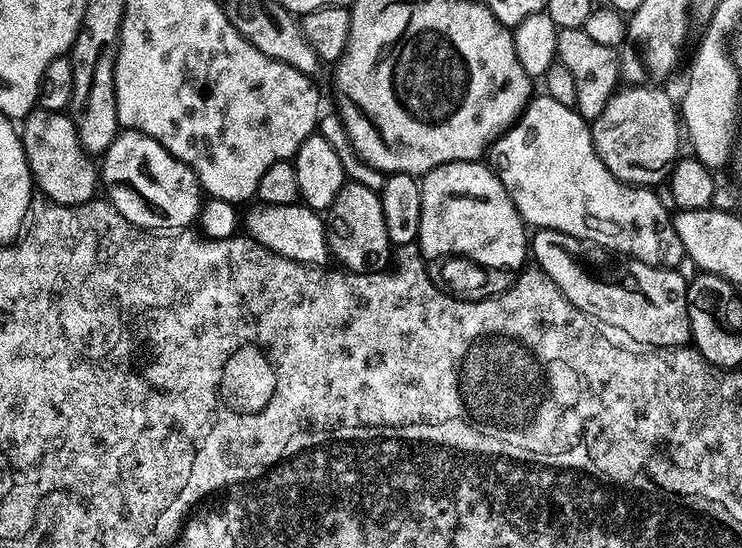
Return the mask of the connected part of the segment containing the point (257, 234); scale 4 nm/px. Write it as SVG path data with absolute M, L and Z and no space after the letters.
M297 202L286 206L274 206L273 204L253 203L248 213L243 213L248 223L243 223L243 231L248 239L258 242L262 247L268 248L274 254L290 258L294 262L303 264L315 264L324 266L329 263L328 236L326 224L321 213L312 211L304 203Z

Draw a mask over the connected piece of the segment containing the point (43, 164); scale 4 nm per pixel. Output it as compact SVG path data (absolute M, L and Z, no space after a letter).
M37 106L23 117L18 131L33 185L47 199L54 204L84 204L97 195L98 168L81 147L71 115Z

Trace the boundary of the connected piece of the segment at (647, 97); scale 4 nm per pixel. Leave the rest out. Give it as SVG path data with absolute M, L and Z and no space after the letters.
M630 86L617 91L615 96L606 102L606 110L591 121L592 144L596 147L598 158L625 184L633 186L656 186L656 183L667 177L671 167L681 155L680 136L682 140L682 124L678 119L678 108L674 101L665 94L663 87L648 88L649 86Z

